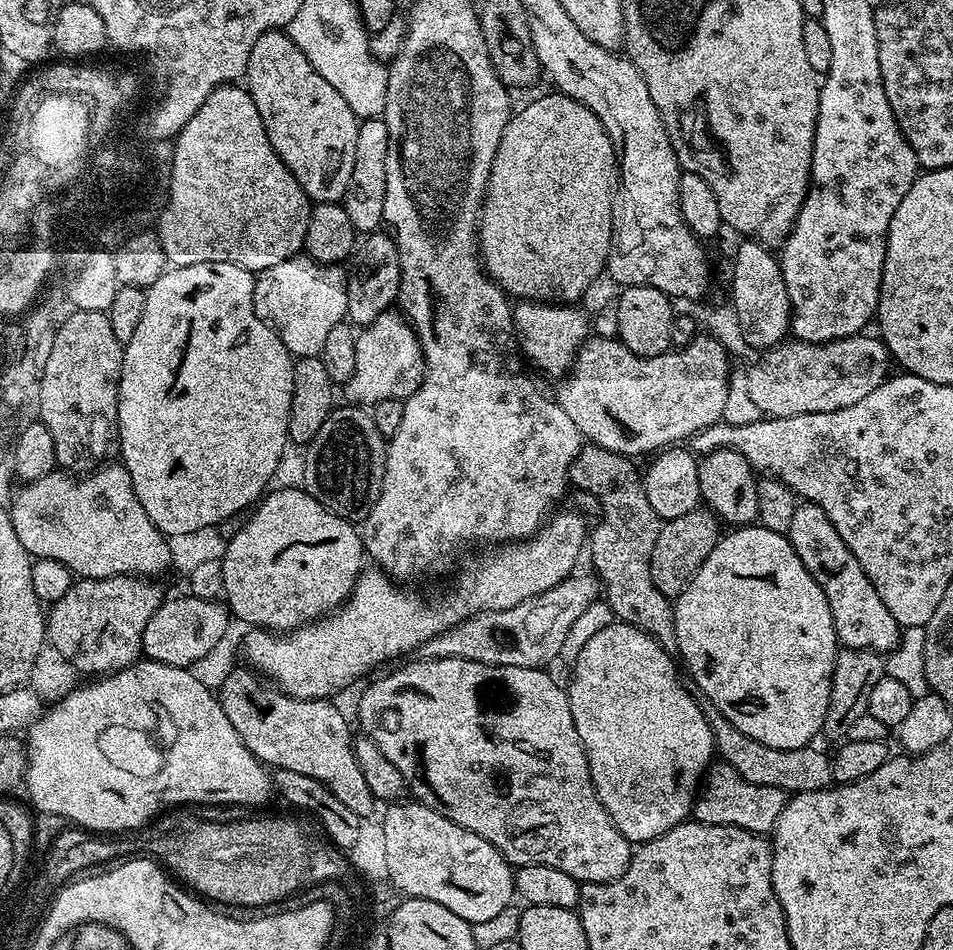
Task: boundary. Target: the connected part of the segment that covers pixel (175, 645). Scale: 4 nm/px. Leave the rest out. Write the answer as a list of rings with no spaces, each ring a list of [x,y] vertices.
[[[191,594],[183,595],[165,599],[146,624],[141,651],[147,659],[164,665],[190,668],[200,658],[204,658],[230,628],[229,611],[221,601],[208,601]]]

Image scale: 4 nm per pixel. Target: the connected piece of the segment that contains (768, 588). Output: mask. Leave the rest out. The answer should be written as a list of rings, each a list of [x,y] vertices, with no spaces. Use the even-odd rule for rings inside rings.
[[[740,526],[729,534],[721,535],[720,541],[710,550],[710,554],[702,562],[702,566],[690,578],[690,582],[680,591],[680,595],[675,597],[674,607],[676,609],[676,637],[680,647],[678,656],[688,667],[688,672],[692,675],[692,680],[704,691],[703,695],[723,716],[730,721],[736,729],[750,738],[754,742],[762,742],[762,746],[774,746],[778,750],[794,750],[795,748],[807,748],[813,743],[812,740],[817,735],[821,735],[826,718],[826,710],[830,702],[830,686],[832,685],[832,671],[838,651],[838,641],[836,638],[836,627],[834,618],[830,610],[830,602],[826,602],[826,594],[818,582],[802,566],[802,558],[794,550],[794,546],[789,542],[787,535],[783,532],[766,530],[759,526]]]

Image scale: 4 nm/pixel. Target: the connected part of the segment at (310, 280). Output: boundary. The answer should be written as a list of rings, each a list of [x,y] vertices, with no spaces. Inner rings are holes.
[[[297,254],[259,273],[255,281],[252,309],[263,324],[275,330],[294,358],[319,356],[328,331],[348,315],[348,277],[343,267],[320,264],[307,254]]]

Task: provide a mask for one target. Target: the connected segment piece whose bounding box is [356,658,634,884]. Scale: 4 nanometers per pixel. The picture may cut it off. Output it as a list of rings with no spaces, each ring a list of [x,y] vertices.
[[[412,658],[405,668],[396,668],[389,676],[376,680],[360,696],[356,704],[356,716],[360,719],[360,732],[369,736],[398,766],[398,774],[408,784],[408,791],[419,803],[428,808],[435,808],[446,818],[450,818],[458,826],[478,834],[478,838],[486,838],[490,846],[494,846],[503,854],[504,859],[513,866],[525,864],[545,864],[562,874],[570,874],[570,878],[579,880],[581,884],[605,884],[618,878],[632,861],[633,845],[614,826],[610,814],[602,806],[596,793],[596,787],[590,774],[588,759],[584,753],[582,742],[578,738],[578,730],[574,726],[574,714],[570,714],[570,702],[563,683],[559,684],[544,668],[527,668],[526,666],[494,666],[486,662],[474,662],[466,658]]]

